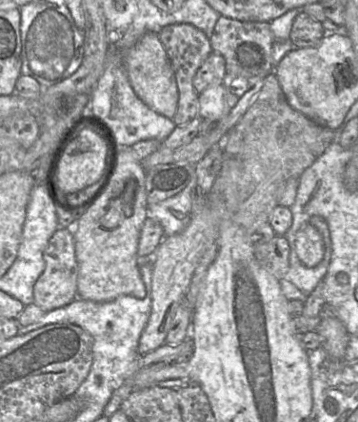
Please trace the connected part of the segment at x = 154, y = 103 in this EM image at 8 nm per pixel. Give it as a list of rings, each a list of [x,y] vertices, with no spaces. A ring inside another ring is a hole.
[[[145,33],[126,52],[124,64],[136,95],[153,111],[172,119],[177,110],[179,94],[173,68],[158,33]]]

